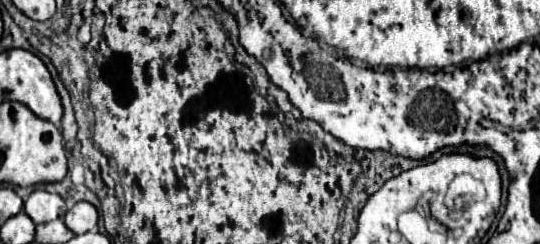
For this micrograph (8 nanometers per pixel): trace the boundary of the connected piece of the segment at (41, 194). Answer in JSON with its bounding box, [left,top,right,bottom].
[25,189,67,225]

